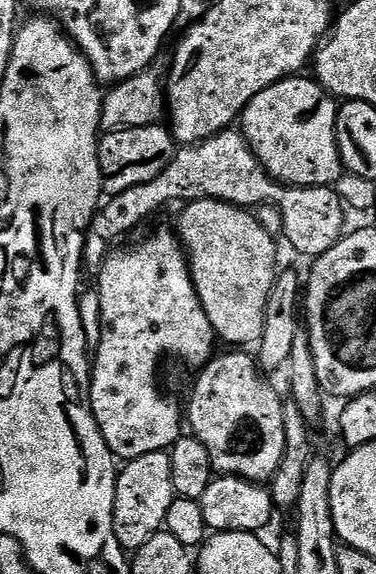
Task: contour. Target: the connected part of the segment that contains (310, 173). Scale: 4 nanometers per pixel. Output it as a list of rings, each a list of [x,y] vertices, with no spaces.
[[[307,75],[286,77],[273,87],[261,91],[247,104],[241,114],[241,132],[251,144],[259,162],[267,168],[276,181],[288,187],[310,187],[313,185],[334,186],[339,176],[344,176],[343,160],[339,154],[340,102],[332,97],[318,80]]]

